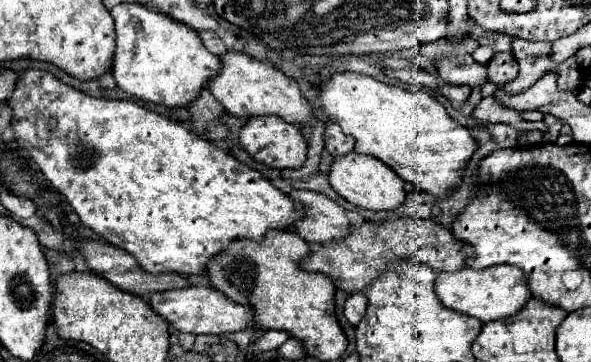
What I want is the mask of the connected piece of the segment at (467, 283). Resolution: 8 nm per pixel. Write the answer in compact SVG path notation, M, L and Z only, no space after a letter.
M492 266L486 270L464 268L452 274L442 272L436 278L436 294L446 308L474 316L482 324L516 316L532 298L528 290L528 280L524 278L524 272L518 266Z

